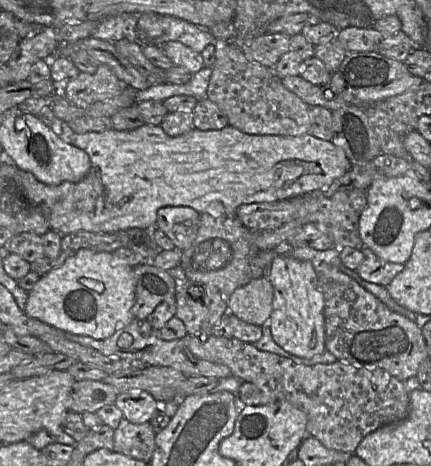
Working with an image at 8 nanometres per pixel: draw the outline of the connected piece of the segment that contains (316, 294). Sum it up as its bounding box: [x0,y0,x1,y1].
[267,255,326,358]

